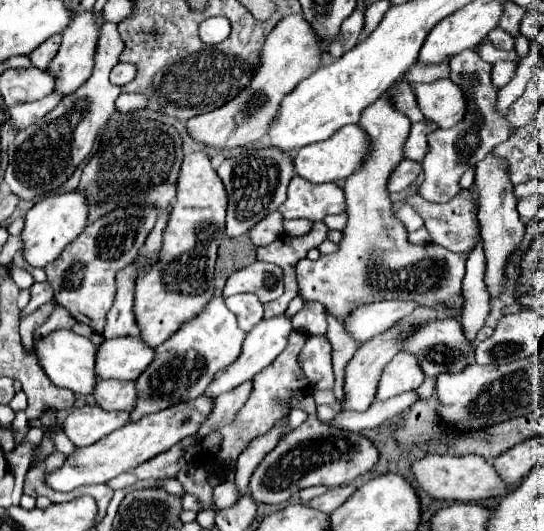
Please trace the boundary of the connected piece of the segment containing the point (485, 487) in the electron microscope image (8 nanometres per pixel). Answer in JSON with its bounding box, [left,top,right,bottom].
[411,454,507,502]

